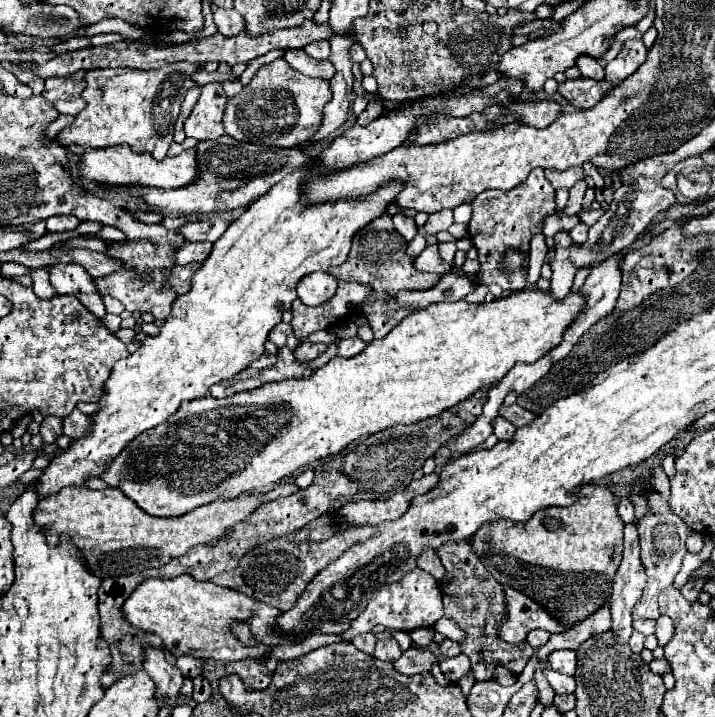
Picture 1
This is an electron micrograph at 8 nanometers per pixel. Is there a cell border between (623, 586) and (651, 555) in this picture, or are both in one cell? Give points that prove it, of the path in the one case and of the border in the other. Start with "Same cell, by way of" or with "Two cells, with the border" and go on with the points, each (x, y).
Two cells, with the border (633, 620), (633, 608), (640, 600), (647, 582), (647, 575), (641, 560), (637, 522)

